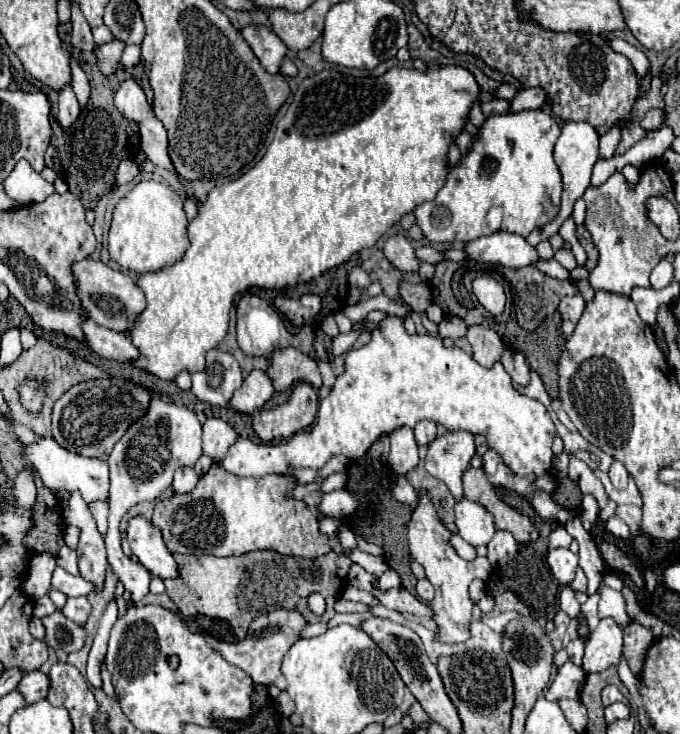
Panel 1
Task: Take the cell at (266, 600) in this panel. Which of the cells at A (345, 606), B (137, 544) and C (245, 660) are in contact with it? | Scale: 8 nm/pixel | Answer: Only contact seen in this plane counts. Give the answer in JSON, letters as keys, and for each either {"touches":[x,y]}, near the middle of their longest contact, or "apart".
{"A":{"touches":[335,602]},"B":{"touches":[177,569]},"C":{"touches":[273,610]}}

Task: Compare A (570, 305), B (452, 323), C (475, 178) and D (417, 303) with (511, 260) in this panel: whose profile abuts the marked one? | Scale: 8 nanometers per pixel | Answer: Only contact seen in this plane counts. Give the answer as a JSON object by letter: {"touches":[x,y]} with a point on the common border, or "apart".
{"A":"apart","B":"apart","C":{"touches":[515,233]},"D":"apart"}

